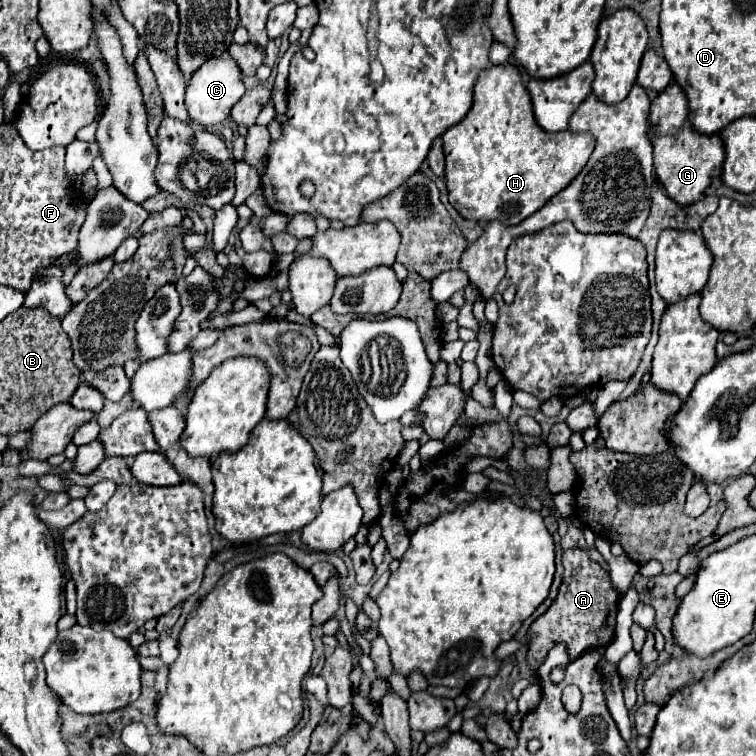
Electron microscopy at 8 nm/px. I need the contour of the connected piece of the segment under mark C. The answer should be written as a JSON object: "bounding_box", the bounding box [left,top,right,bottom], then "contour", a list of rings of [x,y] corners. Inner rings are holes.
{"bounding_box":[186,56,246,126],"contour":[[[218,56],[204,62],[194,74],[186,88],[186,110],[192,122],[202,126],[214,126],[224,122],[230,116],[230,108],[238,102],[238,98],[246,92],[242,82],[242,70],[234,62],[232,56]]]}

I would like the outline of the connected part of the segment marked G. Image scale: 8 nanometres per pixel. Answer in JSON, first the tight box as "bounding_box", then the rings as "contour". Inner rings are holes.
{"bounding_box":[650,82,724,204],"contour":[[[672,82],[668,84],[658,98],[652,102],[650,110],[650,138],[654,144],[654,172],[658,180],[666,186],[668,196],[674,198],[674,202],[680,204],[692,204],[696,198],[704,194],[704,190],[710,186],[712,178],[722,174],[724,166],[724,144],[718,134],[700,134],[692,130],[690,122],[690,108],[688,98],[684,98],[684,90]]]}

